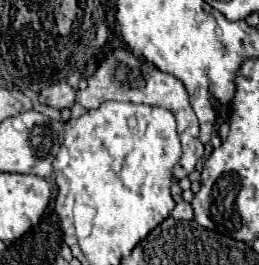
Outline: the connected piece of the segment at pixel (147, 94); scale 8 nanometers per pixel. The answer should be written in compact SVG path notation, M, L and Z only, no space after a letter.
M118 48L118 50L112 50L98 64L96 72L88 78L88 88L76 92L76 102L80 106L84 106L86 110L98 108L102 102L108 102L108 100L120 100L120 102L132 102L132 104L150 104L150 106L162 106L162 108L170 110L178 120L178 136L180 136L182 146L184 146L182 158L178 160L178 164L172 170L174 178L176 180L186 178L196 168L196 162L204 154L204 146L198 140L198 118L190 106L188 92L178 78L174 78L172 74L160 72L158 68L154 68L148 62L140 62L130 50Z

